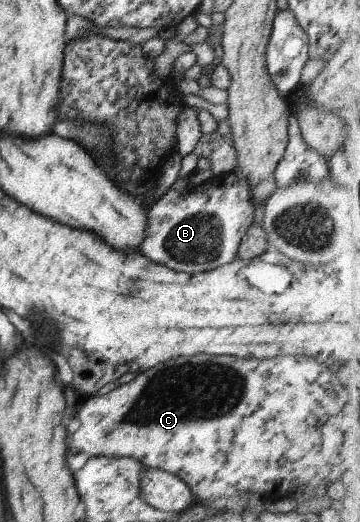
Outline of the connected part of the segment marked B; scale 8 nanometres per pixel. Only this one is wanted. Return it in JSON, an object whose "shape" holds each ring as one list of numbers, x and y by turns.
{"shape":[[231,171,212,176,204,183,185,187,181,191,168,189,158,201,149,207,146,215,146,237,138,247,139,251,169,269,194,274,214,270,236,259,238,245,253,219,255,206,249,202,246,177]]}

